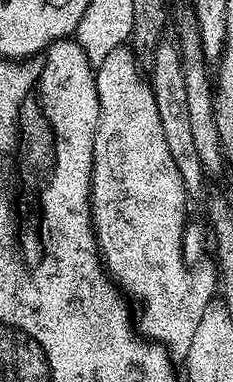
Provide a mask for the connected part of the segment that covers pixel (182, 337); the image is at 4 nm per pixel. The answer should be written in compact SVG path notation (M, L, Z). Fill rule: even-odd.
M124 44L113 48L105 60L97 63L95 70L95 83L97 84L97 100L99 101L99 123L97 132L93 140L93 168L91 169L91 224L95 227L95 243L99 246L99 256L103 263L103 269L107 271L112 283L128 299L139 301L139 310L137 306L137 330L142 337L158 342L159 345L167 349L172 359L183 360L189 352L189 344L193 341L193 332L196 331L197 324L200 323L201 316L204 315L205 306L214 299L217 294L217 270L214 265L204 264L189 268L188 263L184 261L182 252L183 230L189 223L187 216L187 203L189 197L186 194L185 184L182 183L181 173L173 162L172 153L169 152L168 145L165 142L164 129L161 128L161 119L157 112L157 102L154 99L154 92L151 91L151 83L145 77L135 54L131 51L130 45Z

